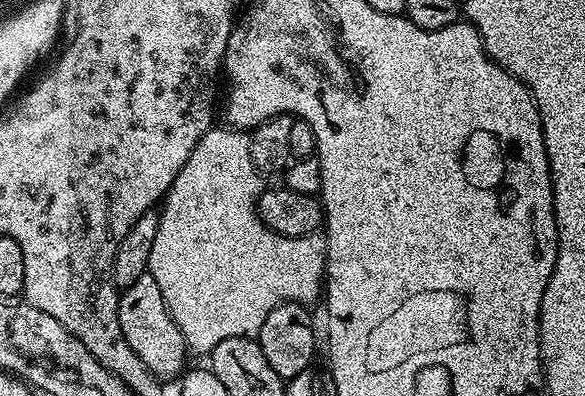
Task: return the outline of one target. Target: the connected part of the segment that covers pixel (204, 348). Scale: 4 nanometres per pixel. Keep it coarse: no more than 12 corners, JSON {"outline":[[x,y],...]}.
{"outline":[[210,127],[149,274],[190,354],[256,338],[265,223],[249,133]]}

